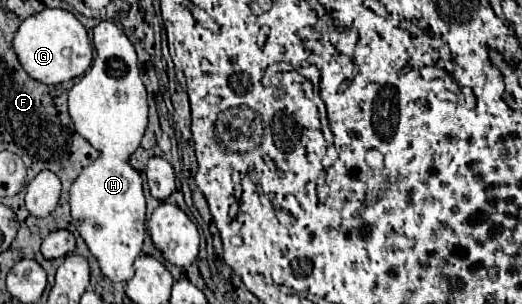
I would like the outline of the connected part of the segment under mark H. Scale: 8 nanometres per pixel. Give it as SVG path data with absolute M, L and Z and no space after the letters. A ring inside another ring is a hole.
M101 21L93 29L93 47L95 59L87 73L71 87L69 91L69 115L73 119L75 131L87 139L101 155L81 171L69 191L71 217L73 225L87 243L89 251L97 259L101 271L111 281L129 281L135 275L133 261L141 253L145 239L145 195L143 195L143 179L129 165L129 155L141 145L141 137L147 129L147 91L139 77L137 55L127 39L127 35L111 21Z

